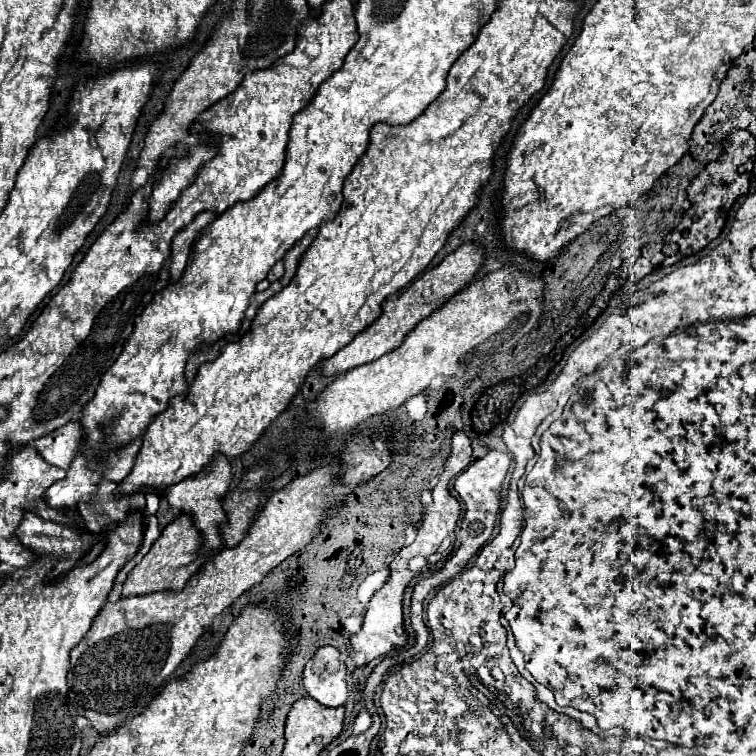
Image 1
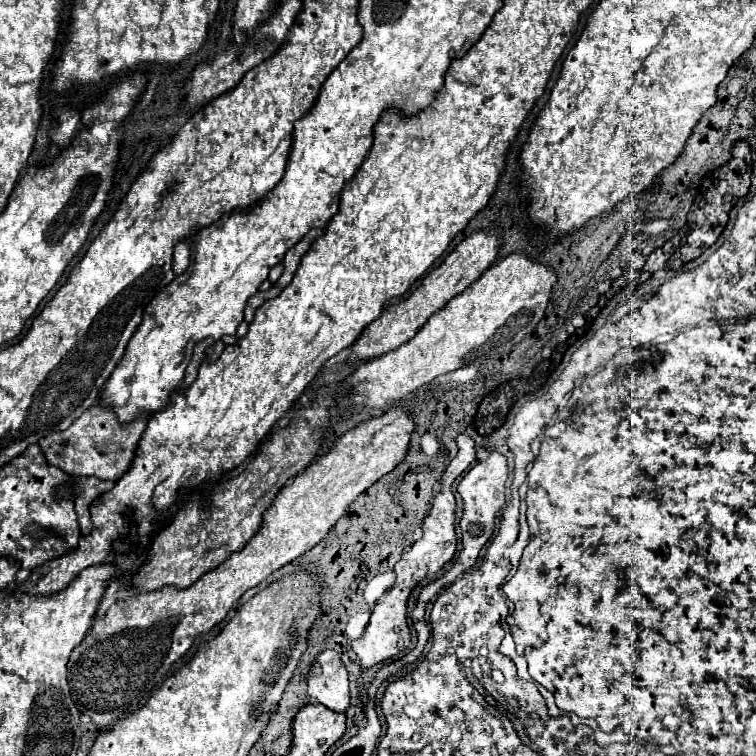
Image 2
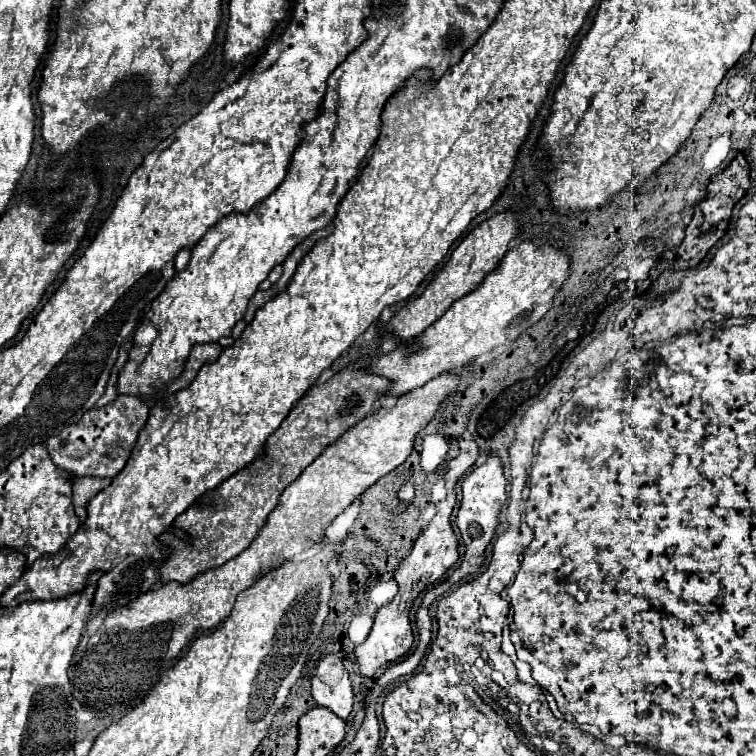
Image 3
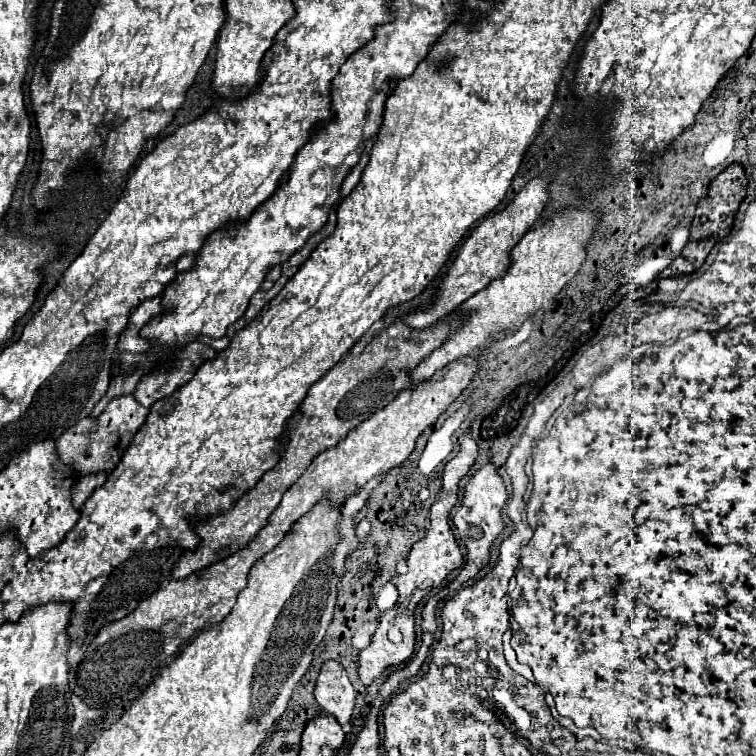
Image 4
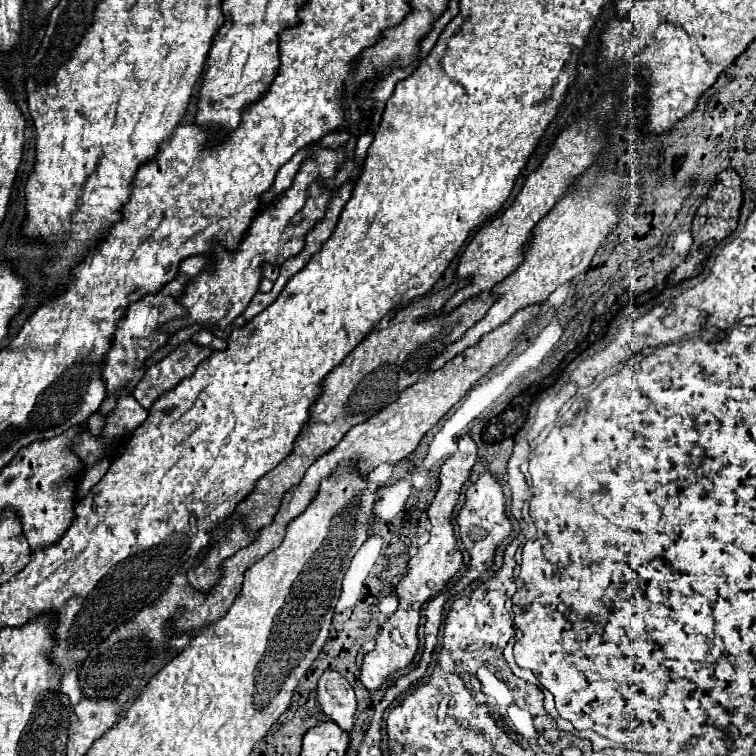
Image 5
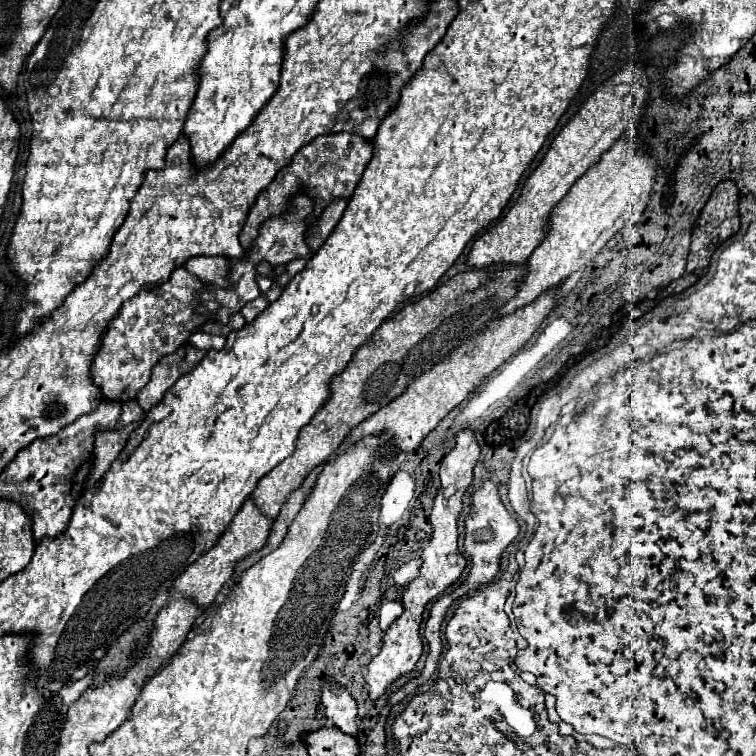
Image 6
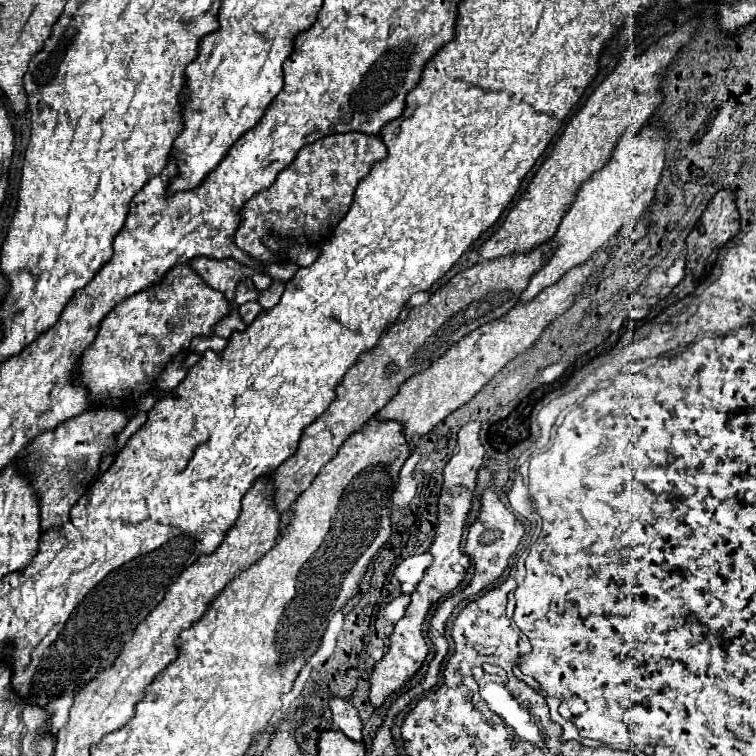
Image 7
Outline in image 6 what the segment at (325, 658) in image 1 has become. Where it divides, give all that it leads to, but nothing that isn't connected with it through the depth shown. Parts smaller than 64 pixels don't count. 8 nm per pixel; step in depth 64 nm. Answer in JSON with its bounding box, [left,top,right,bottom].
[322,684,358,736]

